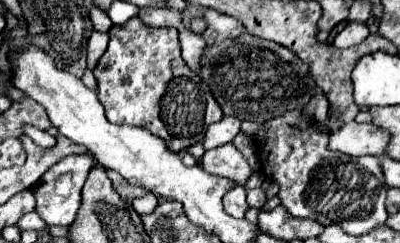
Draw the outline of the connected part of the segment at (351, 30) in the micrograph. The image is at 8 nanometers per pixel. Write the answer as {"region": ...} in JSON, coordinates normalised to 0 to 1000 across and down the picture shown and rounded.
{"region":[[[870,95],[865,119],[855,119],[835,160],[830,160],[830,185],[840,193],[880,193],[880,185],[895,185],[905,177],[915,152],[925,144],[920,111],[910,95]]]}

